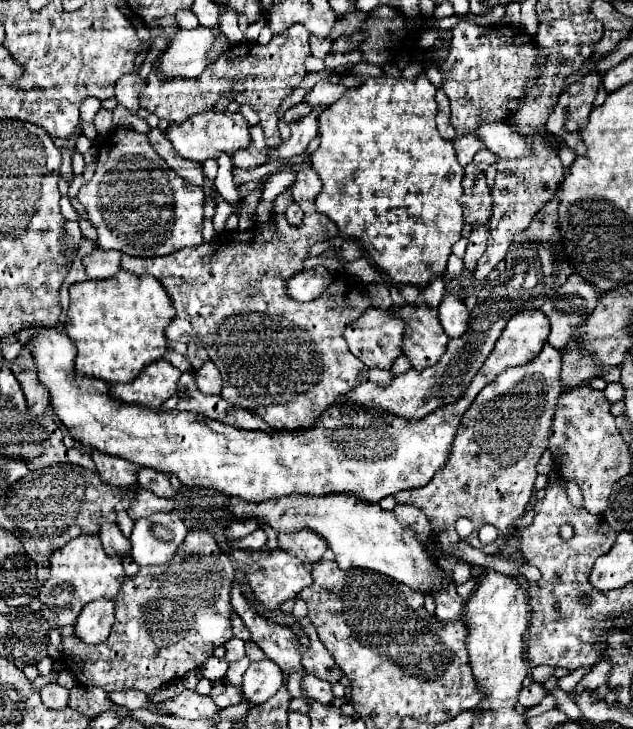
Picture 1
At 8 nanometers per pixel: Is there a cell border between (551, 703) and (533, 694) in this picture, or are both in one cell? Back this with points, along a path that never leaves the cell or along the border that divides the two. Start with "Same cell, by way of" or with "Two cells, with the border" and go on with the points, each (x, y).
Two cells, with the border (528, 708), (532, 708), (536, 705), (539, 705), (542, 702), (542, 699), (546, 697), (546, 695), (551, 694)

